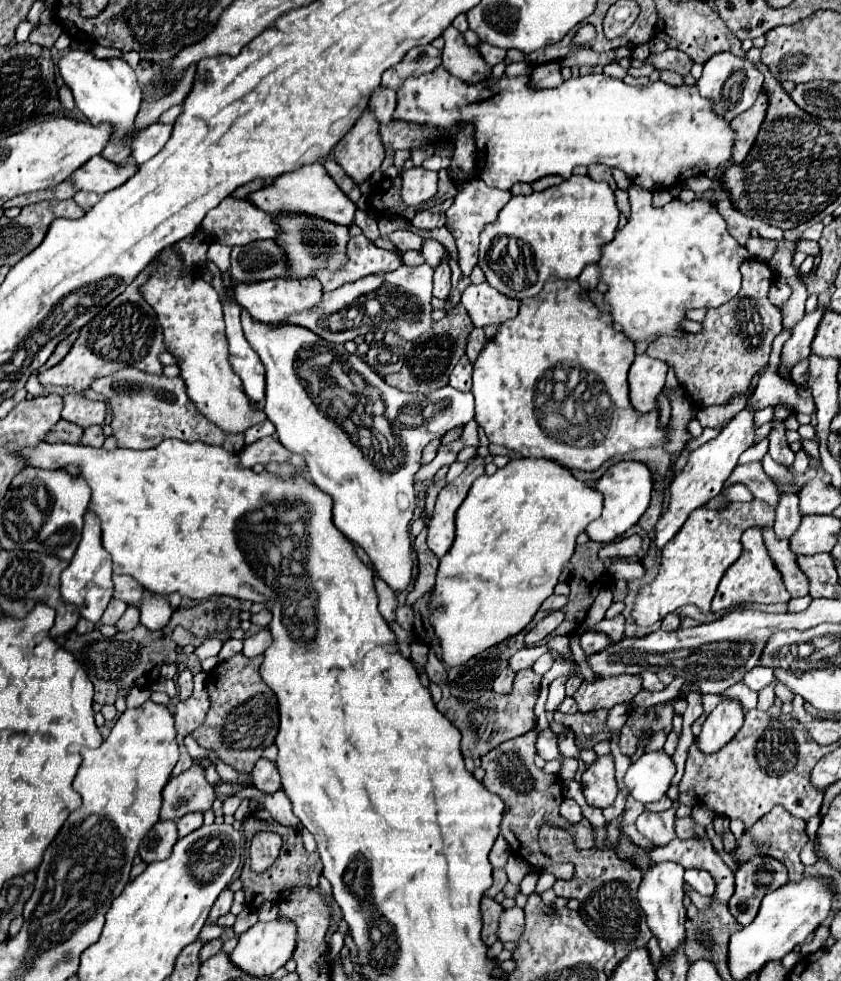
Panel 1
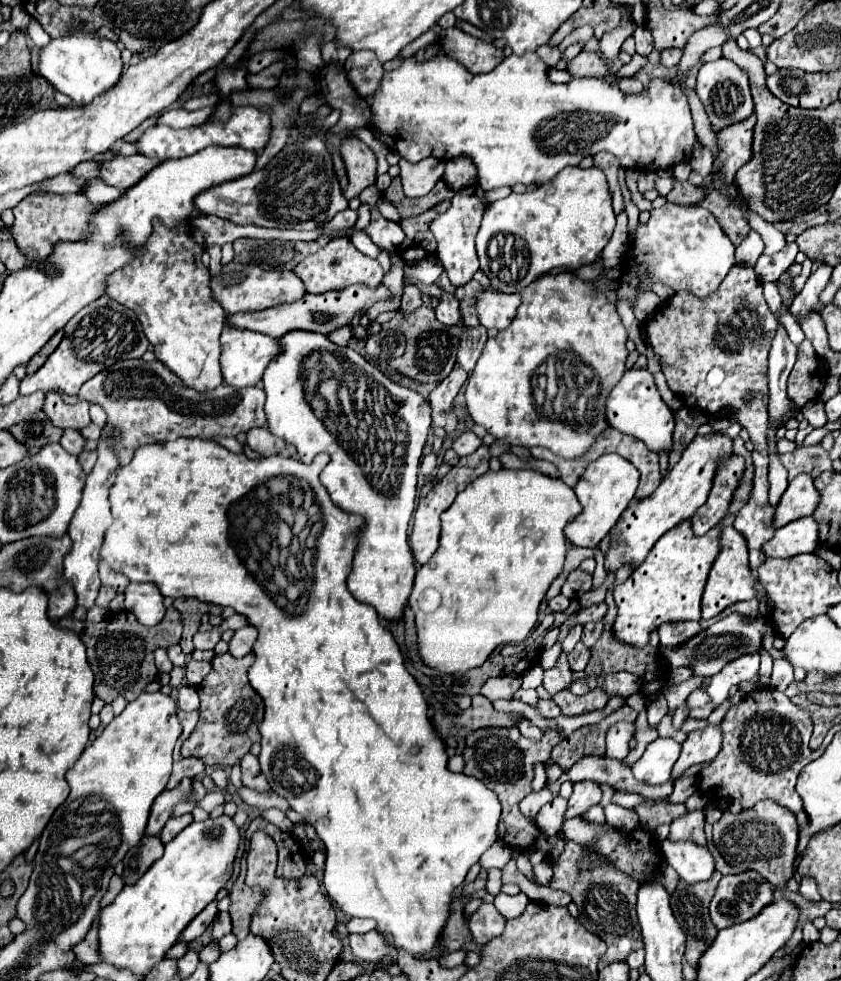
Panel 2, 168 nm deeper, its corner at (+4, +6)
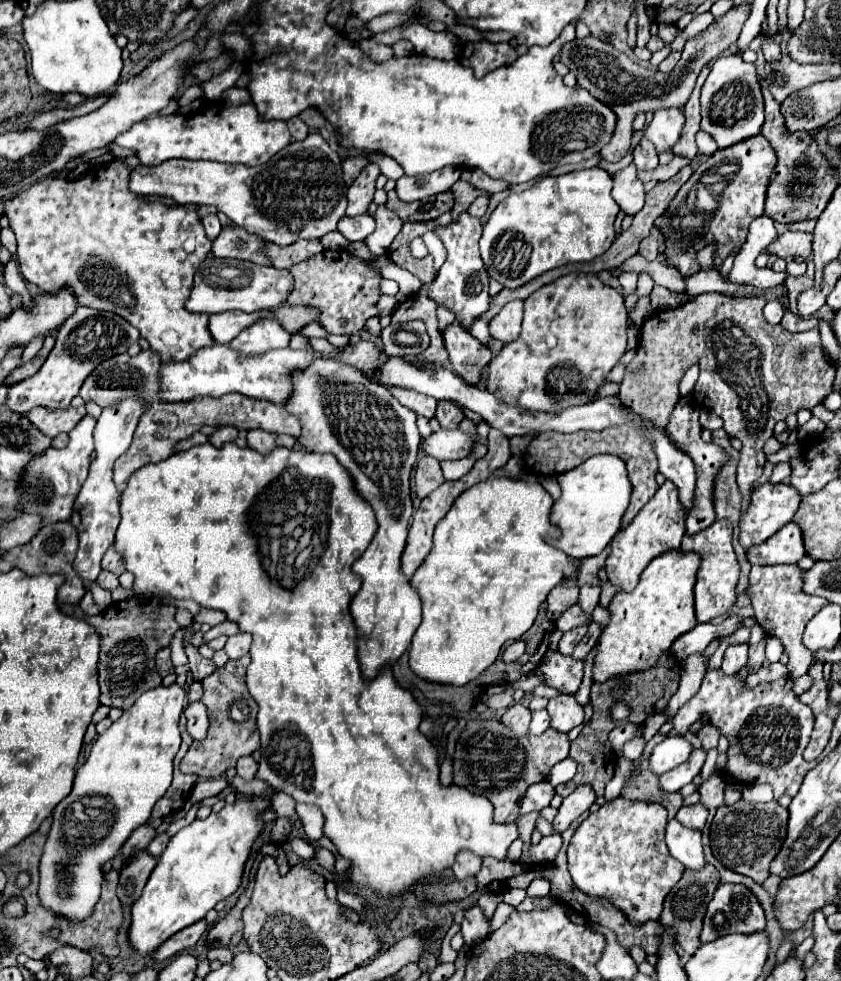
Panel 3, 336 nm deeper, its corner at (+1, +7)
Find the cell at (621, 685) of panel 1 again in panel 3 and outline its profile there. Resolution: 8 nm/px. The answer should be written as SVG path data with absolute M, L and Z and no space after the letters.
M568 694L550 698L546 710L550 714L550 728L558 732L570 732L584 720L584 708L576 702L574 696Z

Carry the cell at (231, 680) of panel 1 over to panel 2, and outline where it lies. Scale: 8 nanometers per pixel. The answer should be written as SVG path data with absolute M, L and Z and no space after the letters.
M231 653L215 655L211 665L211 673L197 687L201 707L199 707L199 723L189 735L189 739L181 747L183 757L199 757L205 765L223 765L233 767L241 761L245 753L249 753L251 745L261 741L259 723L265 715L265 705L259 693L249 685L247 669L255 663L255 653L249 653L241 659Z

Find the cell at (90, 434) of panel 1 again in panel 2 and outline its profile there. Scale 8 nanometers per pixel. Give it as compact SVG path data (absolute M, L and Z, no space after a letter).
M67 429L59 441L63 445L65 451L69 451L71 455L79 455L87 443L87 439L81 435L81 431L77 429Z

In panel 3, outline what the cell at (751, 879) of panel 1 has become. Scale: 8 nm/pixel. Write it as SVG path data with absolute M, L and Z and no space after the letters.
M720 884L716 890L712 902L708 904L708 912L704 916L704 926L700 932L700 942L712 942L716 938L728 936L728 934L754 934L764 930L766 920L764 920L764 910L756 896L742 884Z

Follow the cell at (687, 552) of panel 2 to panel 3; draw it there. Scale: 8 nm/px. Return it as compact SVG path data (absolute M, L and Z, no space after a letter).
M666 552L652 560L642 572L638 586L632 592L618 592L610 606L610 620L602 630L596 646L592 680L602 684L610 678L628 676L652 668L672 642L692 630L698 622L692 608L692 588L696 584L698 560L694 552Z

